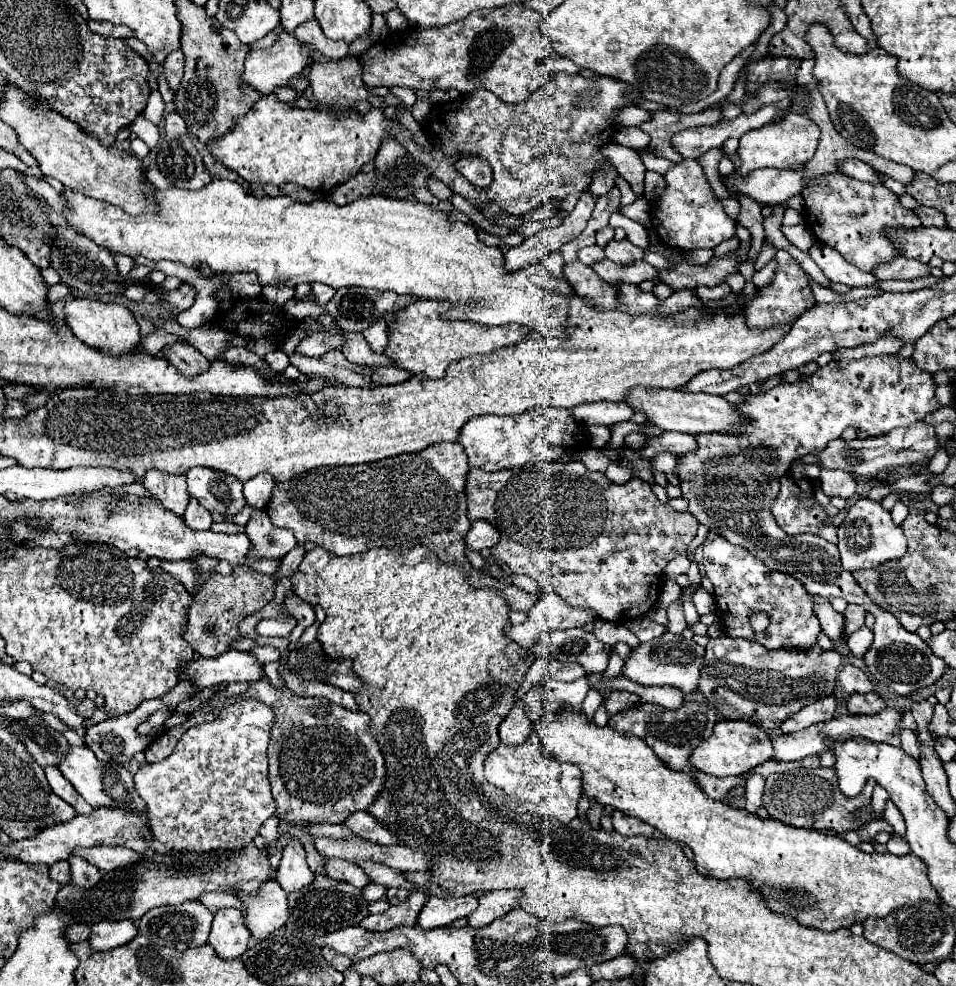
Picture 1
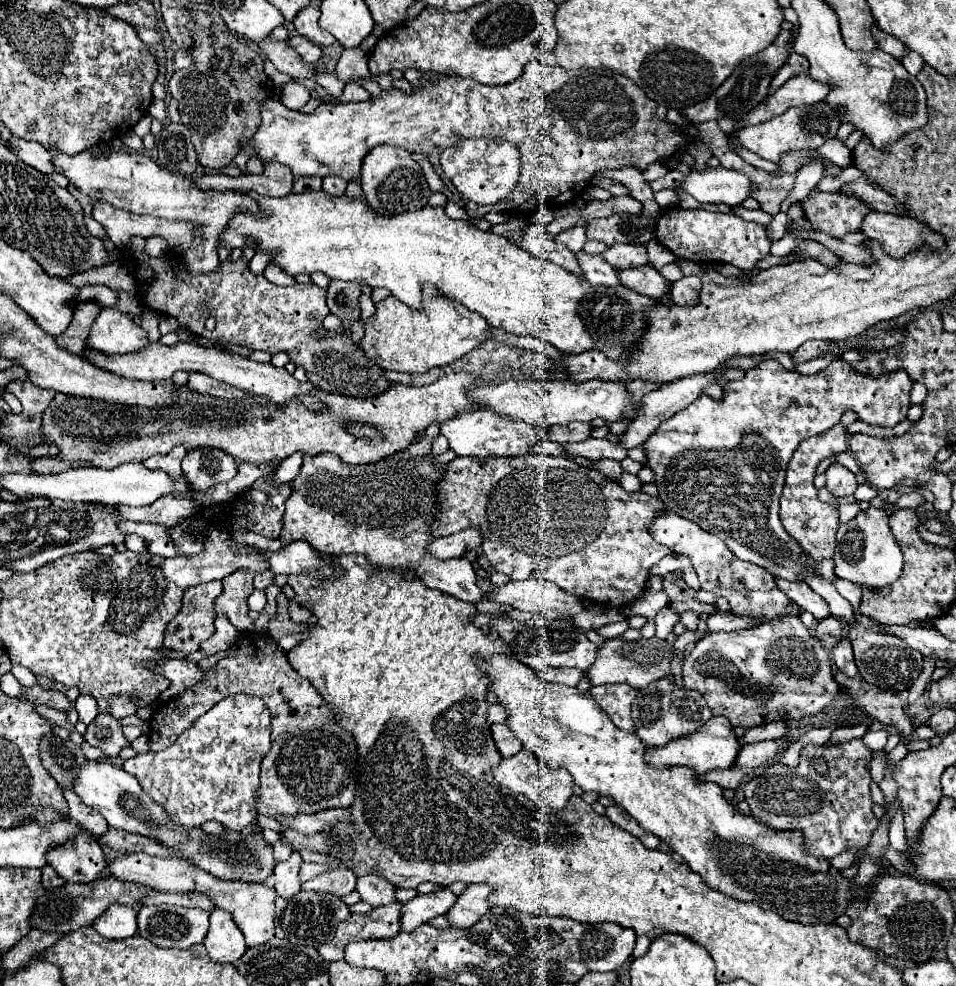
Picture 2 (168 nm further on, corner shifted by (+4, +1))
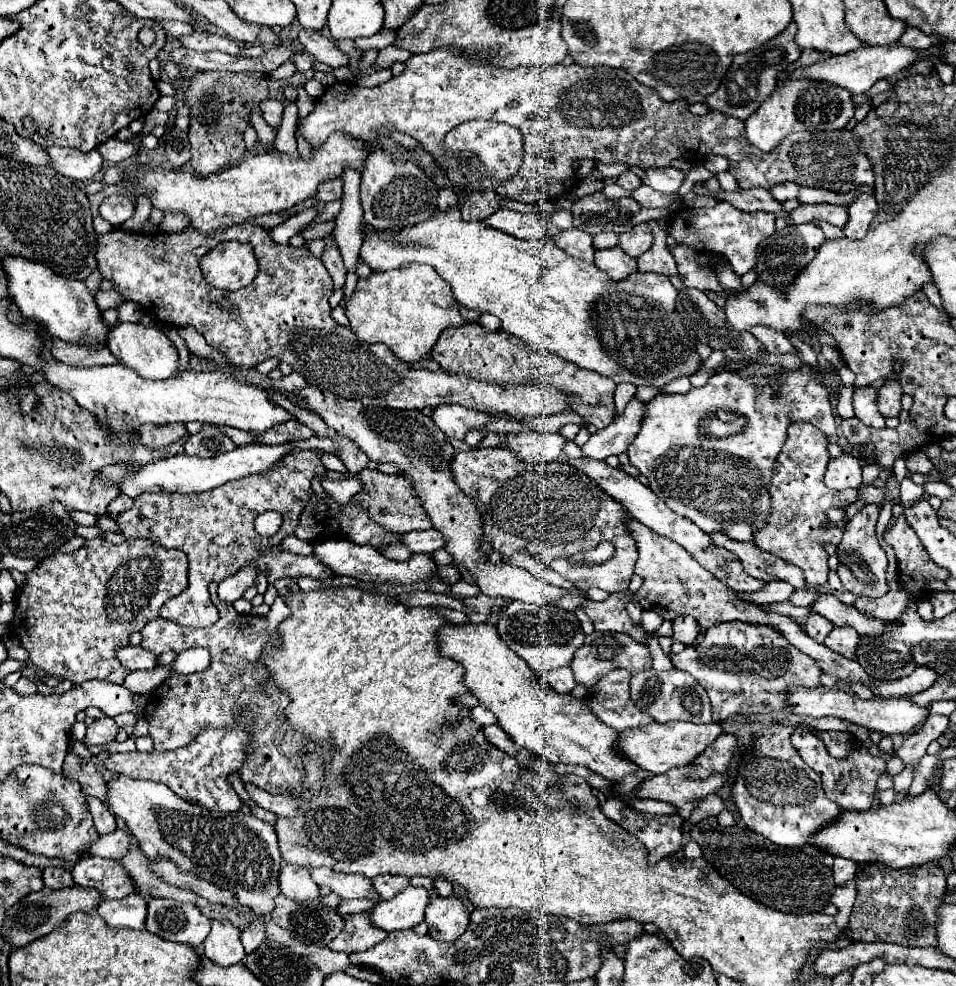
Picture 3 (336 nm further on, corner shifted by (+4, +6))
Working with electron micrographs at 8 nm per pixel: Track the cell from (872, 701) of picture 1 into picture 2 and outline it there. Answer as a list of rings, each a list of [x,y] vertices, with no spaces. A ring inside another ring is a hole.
[[[786,616],[786,620],[774,620],[756,628],[716,632],[702,638],[682,662],[684,686],[698,690],[708,702],[714,716],[726,716],[734,726],[754,728],[774,720],[798,720],[822,712],[842,692],[832,678],[830,650],[808,632],[800,618]]]

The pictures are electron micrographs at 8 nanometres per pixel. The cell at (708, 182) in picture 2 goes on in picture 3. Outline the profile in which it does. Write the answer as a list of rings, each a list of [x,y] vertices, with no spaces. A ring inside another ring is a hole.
[[[650,167],[642,175],[642,183],[650,185],[654,191],[660,193],[676,193],[680,189],[682,179],[684,173],[674,167]]]

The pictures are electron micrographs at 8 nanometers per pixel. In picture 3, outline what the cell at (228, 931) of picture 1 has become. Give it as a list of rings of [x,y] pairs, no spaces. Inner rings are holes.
[[[226,919],[212,921],[212,931],[202,943],[202,947],[204,947],[204,955],[214,965],[220,967],[236,965],[246,957],[244,947],[240,943],[240,931],[232,923],[226,923]]]

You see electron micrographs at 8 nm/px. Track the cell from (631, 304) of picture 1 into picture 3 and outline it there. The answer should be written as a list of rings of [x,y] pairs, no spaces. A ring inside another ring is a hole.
[[[562,229],[558,237],[552,239],[554,245],[558,245],[562,251],[566,251],[572,257],[580,257],[588,263],[594,261],[594,247],[592,237],[578,229]]]

